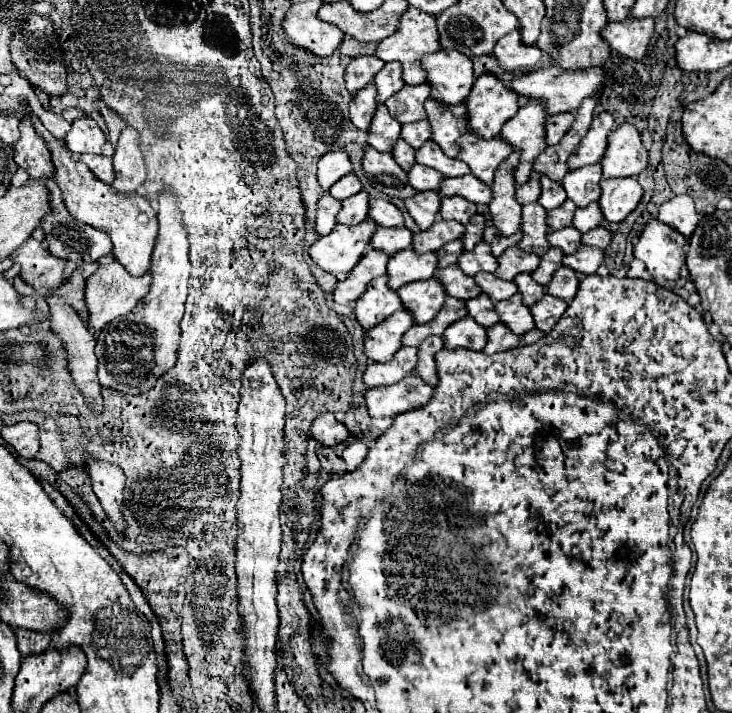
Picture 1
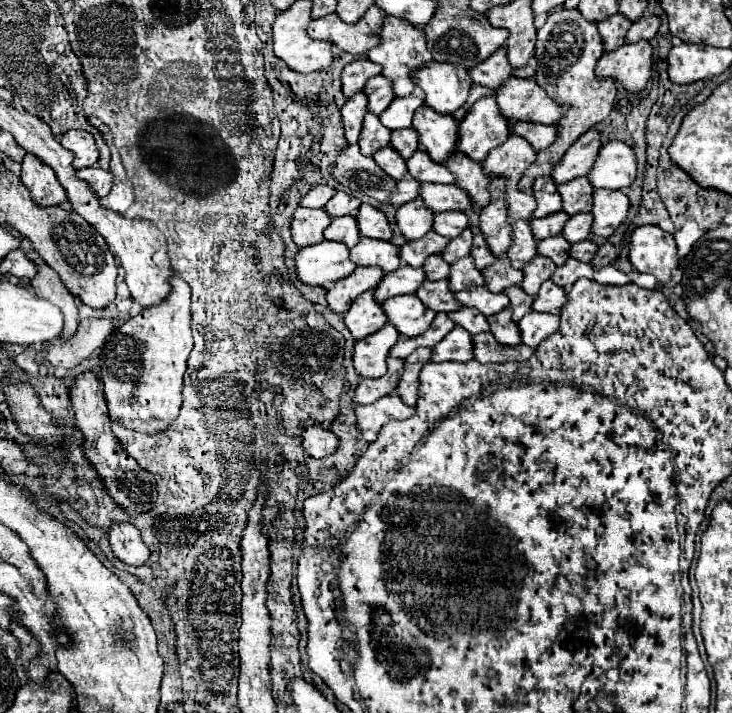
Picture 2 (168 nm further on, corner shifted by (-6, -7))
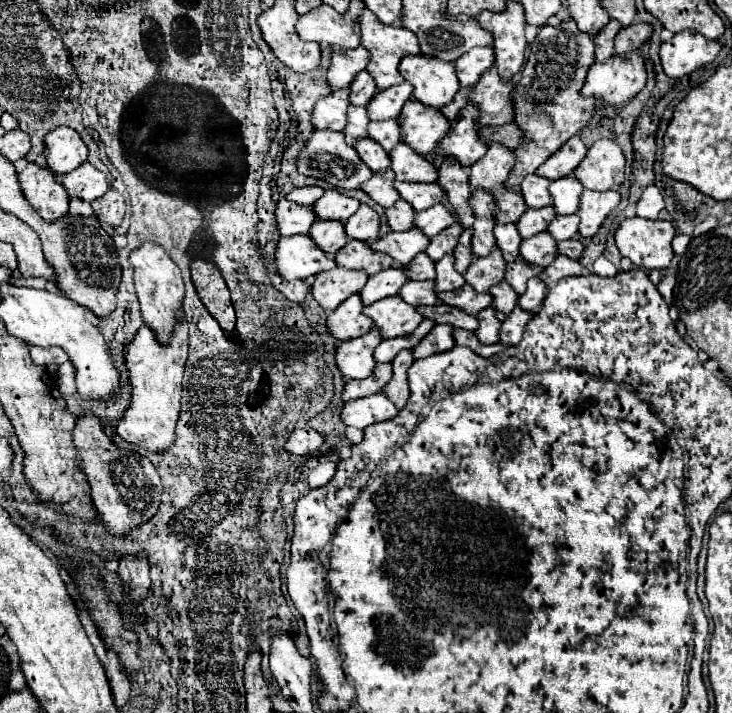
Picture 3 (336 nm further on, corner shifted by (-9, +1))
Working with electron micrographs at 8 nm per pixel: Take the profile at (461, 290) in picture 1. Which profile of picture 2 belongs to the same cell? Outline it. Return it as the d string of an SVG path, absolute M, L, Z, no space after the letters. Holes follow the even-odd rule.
M425 280L417 296L423 300L423 304L427 304L427 308L433 308L435 312L453 312L463 308L463 304L457 302L453 292L449 290L449 280L437 280L437 282Z

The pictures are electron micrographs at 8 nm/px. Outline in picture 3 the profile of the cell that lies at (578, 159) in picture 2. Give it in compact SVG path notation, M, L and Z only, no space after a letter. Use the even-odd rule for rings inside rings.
M572 136L558 152L554 152L554 156L550 156L538 170L536 174L548 180L558 180L564 176L570 176L574 172L574 168L582 162L582 158L586 156L586 146L580 140L580 136Z

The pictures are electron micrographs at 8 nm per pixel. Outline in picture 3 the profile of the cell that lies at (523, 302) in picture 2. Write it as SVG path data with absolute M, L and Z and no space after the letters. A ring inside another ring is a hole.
M500 282L500 284L492 286L488 292L492 296L492 306L496 308L496 318L506 320L506 314L510 310L514 310L514 306L518 302L518 294L506 282Z

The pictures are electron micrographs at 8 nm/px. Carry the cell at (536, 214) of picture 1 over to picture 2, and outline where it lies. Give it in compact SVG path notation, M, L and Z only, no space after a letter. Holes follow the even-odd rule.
M517 220L513 224L513 244L507 250L511 266L521 270L537 256L537 238L531 230L531 220Z

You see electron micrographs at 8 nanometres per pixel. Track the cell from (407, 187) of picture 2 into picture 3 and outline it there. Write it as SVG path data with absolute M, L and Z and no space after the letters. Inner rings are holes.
M378 172L370 180L362 182L358 188L364 190L382 208L390 208L390 204L398 200L398 194L394 192L392 184L394 184L394 172L384 172L384 174Z

